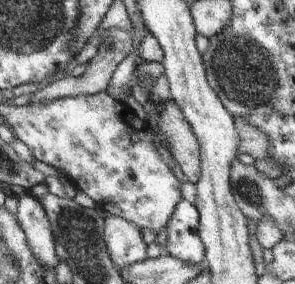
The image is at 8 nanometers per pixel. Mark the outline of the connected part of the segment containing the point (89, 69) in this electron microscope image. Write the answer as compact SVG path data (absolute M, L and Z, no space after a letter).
M105 29L98 38L100 43L97 45L95 56L84 66L84 73L80 77L69 76L62 80L55 81L35 92L35 96L32 97L29 103L46 103L47 101L54 101L69 96L92 95L105 91L109 86L112 74L115 72L117 66L119 66L119 63L123 62L123 60L127 58L127 55L133 52L133 36L134 30L133 32L128 33L123 29Z

